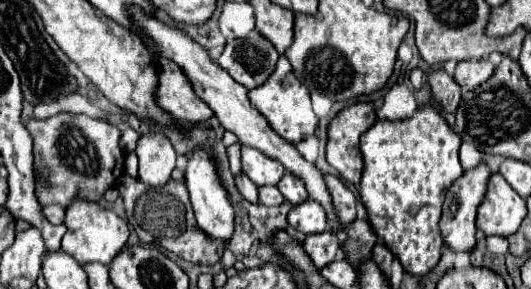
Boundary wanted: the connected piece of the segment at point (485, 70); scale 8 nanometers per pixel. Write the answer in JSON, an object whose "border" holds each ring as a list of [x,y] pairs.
{"border":[[[466,60],[458,62],[454,78],[462,88],[476,88],[484,84],[494,74],[494,70],[496,66],[490,60]]]}

